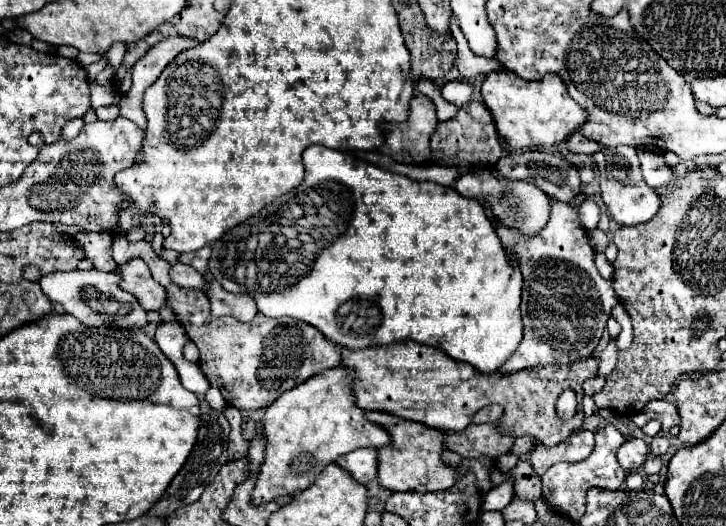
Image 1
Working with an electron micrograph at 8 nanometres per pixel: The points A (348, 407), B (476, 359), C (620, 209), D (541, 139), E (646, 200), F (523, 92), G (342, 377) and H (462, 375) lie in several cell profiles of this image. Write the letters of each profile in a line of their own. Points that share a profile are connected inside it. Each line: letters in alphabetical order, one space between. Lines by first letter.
A G
B
C E
D F
H

